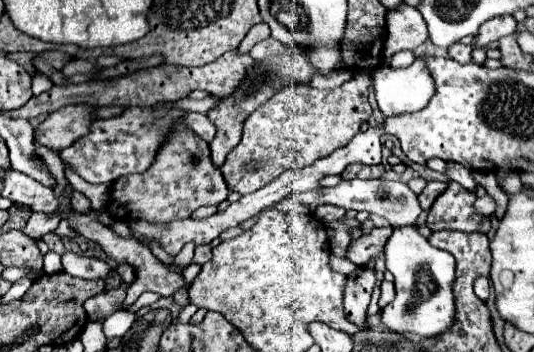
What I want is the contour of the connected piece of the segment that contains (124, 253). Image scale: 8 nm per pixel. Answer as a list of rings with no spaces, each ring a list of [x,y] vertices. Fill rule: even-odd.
[[[69,217],[69,223],[71,223],[71,227],[73,227],[77,233],[81,233],[85,239],[97,241],[97,243],[103,247],[103,251],[107,253],[107,257],[111,257],[111,259],[117,261],[117,263],[125,261],[125,263],[129,263],[129,265],[135,267],[137,279],[135,279],[135,283],[133,283],[133,285],[129,287],[129,291],[127,291],[123,309],[129,307],[131,303],[135,303],[137,297],[139,297],[141,293],[145,293],[145,291],[153,291],[153,293],[159,293],[159,295],[173,295],[179,287],[187,287],[187,285],[189,285],[189,283],[183,279],[183,275],[169,271],[169,269],[167,269],[157,257],[153,257],[151,251],[149,251],[145,245],[141,245],[137,239],[123,239],[123,237],[115,235],[115,233],[113,233],[109,227],[105,227],[103,223],[91,221],[91,219],[73,219],[73,217]]]

